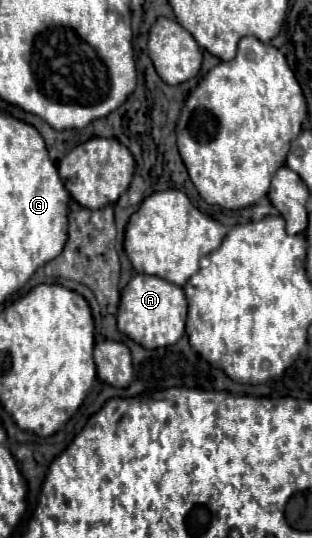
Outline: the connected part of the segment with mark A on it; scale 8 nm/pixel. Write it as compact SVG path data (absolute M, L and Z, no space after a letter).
M136 274L122 292L118 308L118 328L140 346L154 350L176 344L184 336L186 314L188 314L188 302L180 286L166 282L158 276Z

